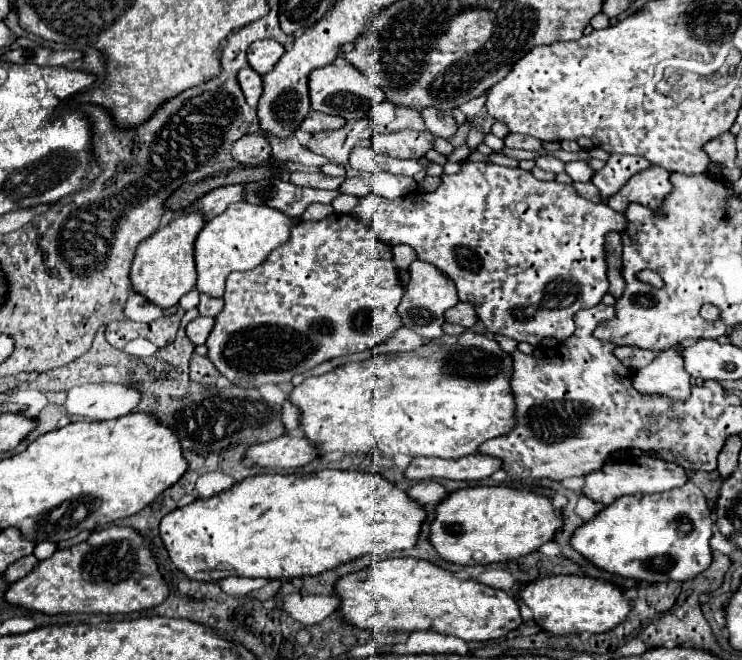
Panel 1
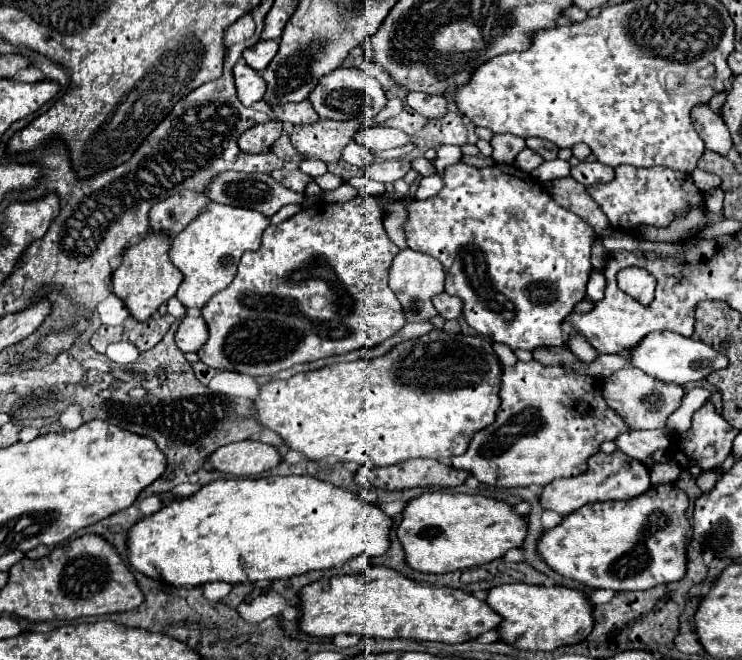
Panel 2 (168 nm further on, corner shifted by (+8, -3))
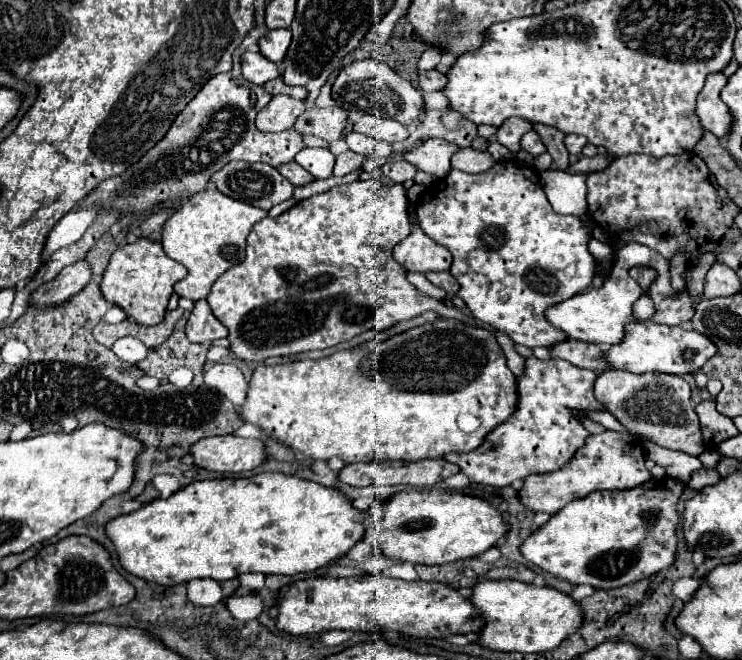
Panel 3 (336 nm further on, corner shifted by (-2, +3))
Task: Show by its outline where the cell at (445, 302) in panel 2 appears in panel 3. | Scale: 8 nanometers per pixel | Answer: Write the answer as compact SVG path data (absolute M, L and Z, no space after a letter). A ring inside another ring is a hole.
M427 273L427 279L433 285L441 287L443 291L447 291L449 295L455 295L459 291L459 283L455 281L455 277L451 273Z

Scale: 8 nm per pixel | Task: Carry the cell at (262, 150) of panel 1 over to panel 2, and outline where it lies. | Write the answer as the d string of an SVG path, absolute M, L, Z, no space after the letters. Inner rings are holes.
M269 119L267 123L253 125L239 137L239 149L247 153L265 153L271 149L271 145L279 139L281 135L283 121Z

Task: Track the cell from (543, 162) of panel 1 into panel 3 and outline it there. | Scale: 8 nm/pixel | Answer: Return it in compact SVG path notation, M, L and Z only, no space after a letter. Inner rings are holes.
M529 131L529 133L523 135L521 147L523 147L523 151L531 153L533 157L539 157L541 153L545 153L545 145L539 141L539 135L535 131Z

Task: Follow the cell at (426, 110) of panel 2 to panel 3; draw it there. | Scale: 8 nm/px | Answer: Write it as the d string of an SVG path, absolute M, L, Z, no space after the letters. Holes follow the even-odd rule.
M437 69L419 73L419 89L421 89L423 93L429 93L429 91L441 91L445 85L447 85L447 77L445 77L443 73L439 73Z

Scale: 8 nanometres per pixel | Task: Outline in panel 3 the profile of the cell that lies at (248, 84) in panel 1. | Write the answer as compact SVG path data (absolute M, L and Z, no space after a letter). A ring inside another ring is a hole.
M245 51L241 57L243 77L253 85L265 85L271 79L279 77L277 65L273 61L267 61L259 51Z

